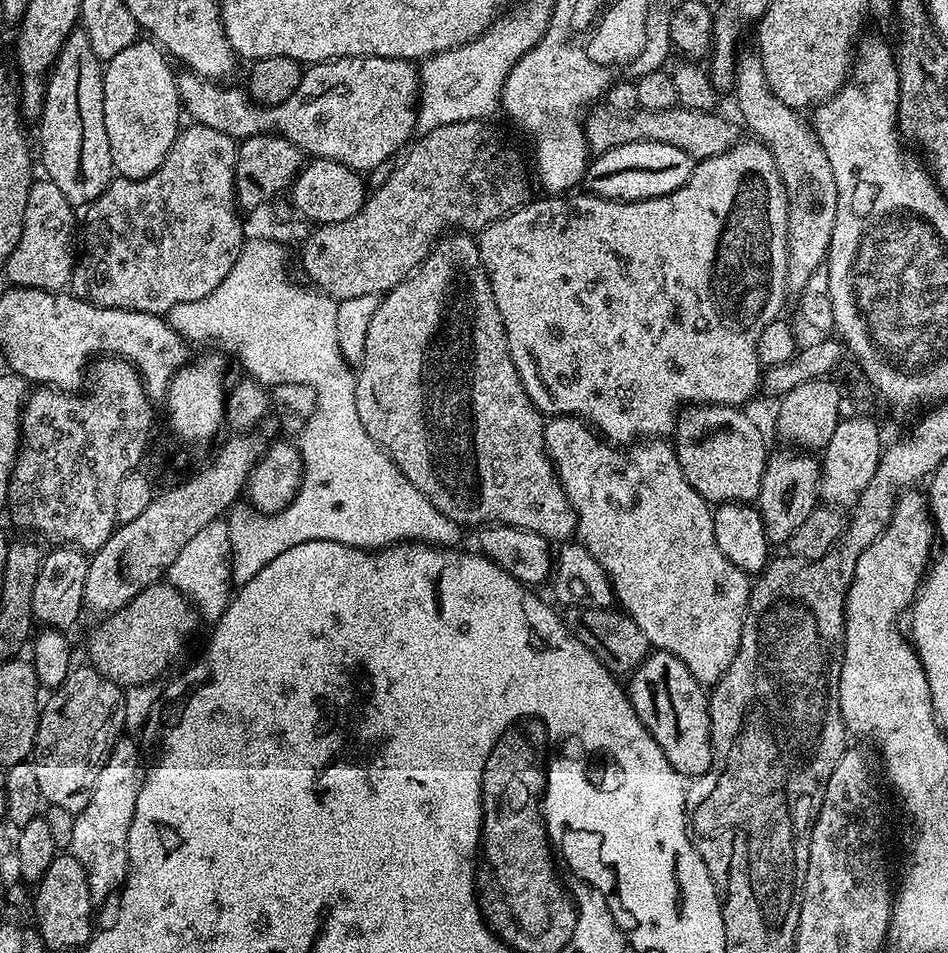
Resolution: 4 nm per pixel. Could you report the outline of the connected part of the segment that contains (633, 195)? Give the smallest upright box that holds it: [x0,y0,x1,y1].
[582,139,693,200]

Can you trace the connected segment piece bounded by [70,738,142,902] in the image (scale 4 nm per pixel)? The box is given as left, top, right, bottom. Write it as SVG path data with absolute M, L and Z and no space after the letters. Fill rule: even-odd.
M117 739L102 770L98 770L98 782L94 782L90 802L86 802L86 806L75 813L73 822L70 852L82 870L86 870L86 882L90 886L93 901L96 902L106 899L112 891L115 893L128 878L128 835L140 793L142 771L140 772L140 756L136 753L135 742L124 739Z

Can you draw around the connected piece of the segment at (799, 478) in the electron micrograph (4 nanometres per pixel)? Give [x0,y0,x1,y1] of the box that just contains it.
[754,454,820,545]

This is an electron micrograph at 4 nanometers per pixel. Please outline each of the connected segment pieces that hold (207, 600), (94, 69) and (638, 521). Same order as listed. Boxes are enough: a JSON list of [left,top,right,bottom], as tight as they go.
[[167,519,234,622],[38,30,114,206],[544,416,752,686]]

